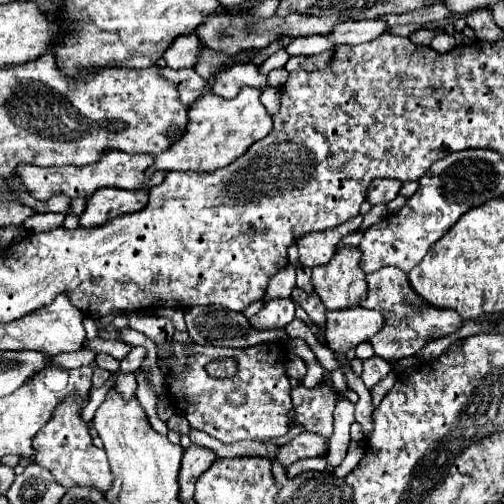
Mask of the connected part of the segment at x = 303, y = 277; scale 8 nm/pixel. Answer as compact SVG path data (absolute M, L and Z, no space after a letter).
M299 267L297 269L297 287L305 293L313 293L313 285L311 285L311 269L309 267Z

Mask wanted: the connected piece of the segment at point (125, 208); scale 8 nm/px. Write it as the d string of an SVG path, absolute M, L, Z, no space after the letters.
M101 189L87 201L85 211L79 217L79 225L91 229L105 225L119 215L137 213L147 205L147 197L147 189L129 193L125 193L125 189Z

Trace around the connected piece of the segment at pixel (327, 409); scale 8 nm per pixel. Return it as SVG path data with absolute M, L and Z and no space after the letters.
M321 383L313 389L309 387L295 387L291 391L295 417L293 423L303 427L303 431L317 433L325 437L327 441L327 453L329 453L329 439L333 435L333 409L341 397L345 397L345 391L333 389L333 385Z

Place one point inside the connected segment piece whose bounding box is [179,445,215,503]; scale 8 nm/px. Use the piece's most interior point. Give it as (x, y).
(196, 459)

